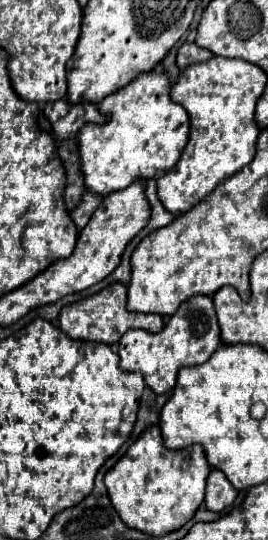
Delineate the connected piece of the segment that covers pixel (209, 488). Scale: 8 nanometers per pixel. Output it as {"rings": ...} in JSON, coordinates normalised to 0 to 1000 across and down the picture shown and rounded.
{"rings":[[[791,869],[776,880],[776,898],[769,898],[769,920],[761,920],[761,939],[784,946],[828,946],[866,935],[881,924],[881,906],[873,898],[843,887],[843,880],[813,869]]]}

